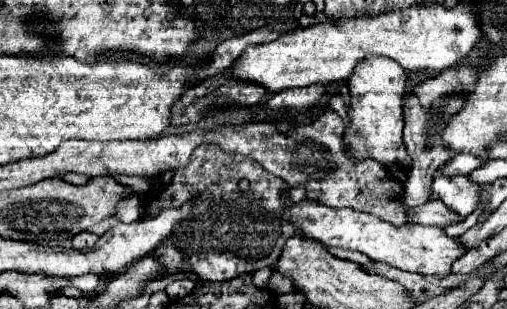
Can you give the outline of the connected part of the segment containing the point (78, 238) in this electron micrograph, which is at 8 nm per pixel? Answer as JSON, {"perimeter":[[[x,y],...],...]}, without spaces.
{"perimeter":[[[84,231],[84,233],[78,233],[72,237],[72,247],[74,249],[90,249],[90,247],[94,247],[96,241],[98,241],[98,237],[94,233]]]}

